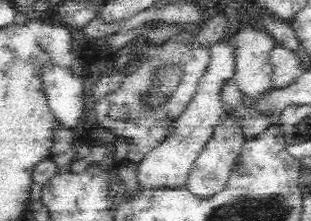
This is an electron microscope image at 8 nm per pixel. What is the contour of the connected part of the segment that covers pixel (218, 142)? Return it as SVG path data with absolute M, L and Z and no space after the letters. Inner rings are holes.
M229 111L221 119L219 125L215 126L211 139L195 160L186 183L186 188L197 197L210 198L226 188L227 180L233 171L232 167L235 159L240 155L242 147L246 142L239 120L239 117L236 117Z

